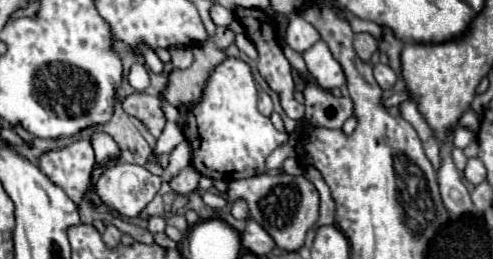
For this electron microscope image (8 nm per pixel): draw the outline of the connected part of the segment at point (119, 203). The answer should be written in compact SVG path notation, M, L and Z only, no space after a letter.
M115 164L97 182L97 194L105 206L127 218L137 218L153 200L165 178L153 176L137 164Z

